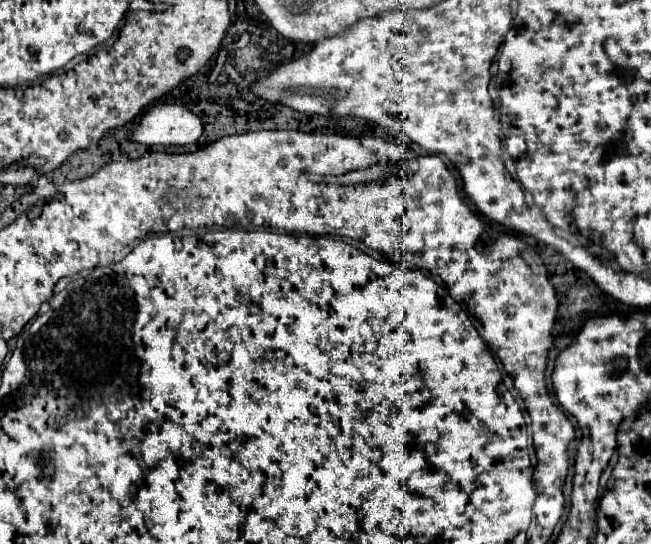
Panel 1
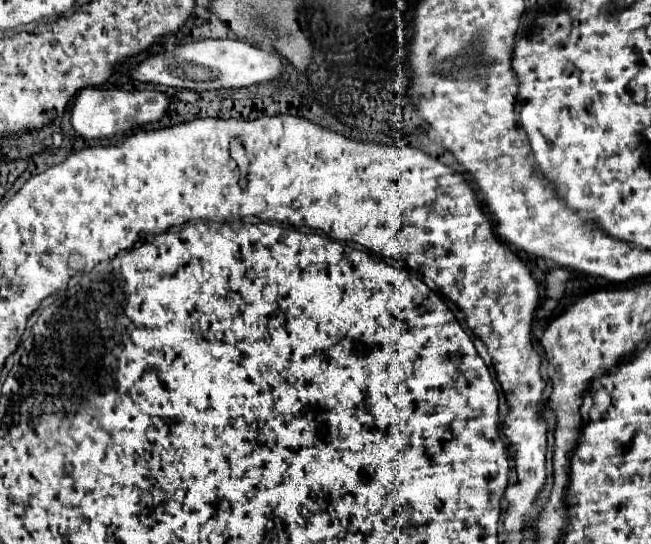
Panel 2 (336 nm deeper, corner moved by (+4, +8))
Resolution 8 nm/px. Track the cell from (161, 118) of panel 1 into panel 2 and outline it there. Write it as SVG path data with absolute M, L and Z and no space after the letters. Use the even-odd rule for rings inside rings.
M82 89L70 109L70 121L78 135L86 139L108 139L114 133L126 133L144 123L160 121L170 105L170 99L160 91L122 91L122 89Z

